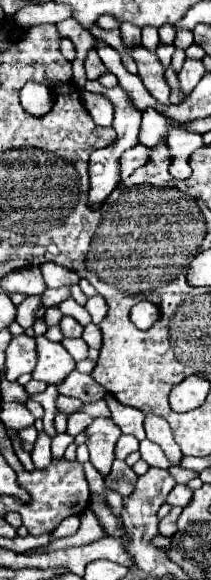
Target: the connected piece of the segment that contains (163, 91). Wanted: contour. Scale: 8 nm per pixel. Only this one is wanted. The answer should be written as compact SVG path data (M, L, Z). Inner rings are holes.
M135 47L133 51L127 51L139 67L139 77L143 81L143 85L147 87L147 91L163 105L169 105L169 85L165 83L165 69L161 67L161 63L157 63L157 55L145 51L145 47Z

